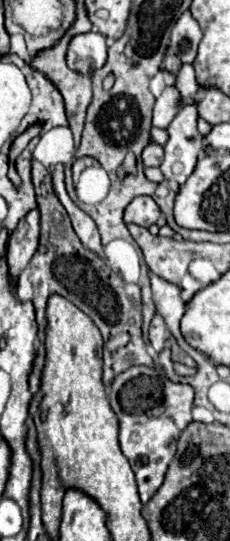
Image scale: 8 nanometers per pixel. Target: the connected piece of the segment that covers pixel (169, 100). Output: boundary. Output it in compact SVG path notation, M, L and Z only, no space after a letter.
M166 87L164 93L156 99L156 105L154 105L154 119L152 119L152 125L154 125L154 127L166 129L166 127L170 125L170 121L172 121L172 119L176 117L176 113L178 113L176 99L178 99L176 87Z

